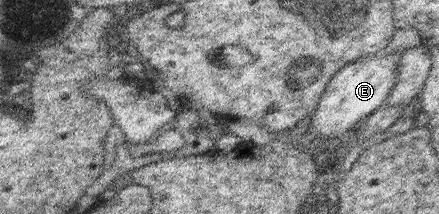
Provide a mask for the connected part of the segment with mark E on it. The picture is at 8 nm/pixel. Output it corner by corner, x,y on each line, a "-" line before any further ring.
404,52
394,55
378,54
364,56
341,69
327,86
322,94
319,106
313,113
314,130
324,136
333,138
354,130
358,124
364,123
368,118
382,109
397,84
399,67

